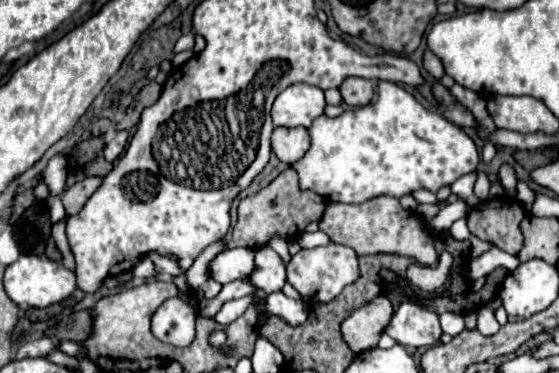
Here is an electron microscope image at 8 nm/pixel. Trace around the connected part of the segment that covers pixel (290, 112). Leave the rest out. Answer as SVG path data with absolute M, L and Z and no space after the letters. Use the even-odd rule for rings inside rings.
M291 85L273 103L271 115L275 127L305 127L309 129L313 119L325 111L325 95L319 87Z

